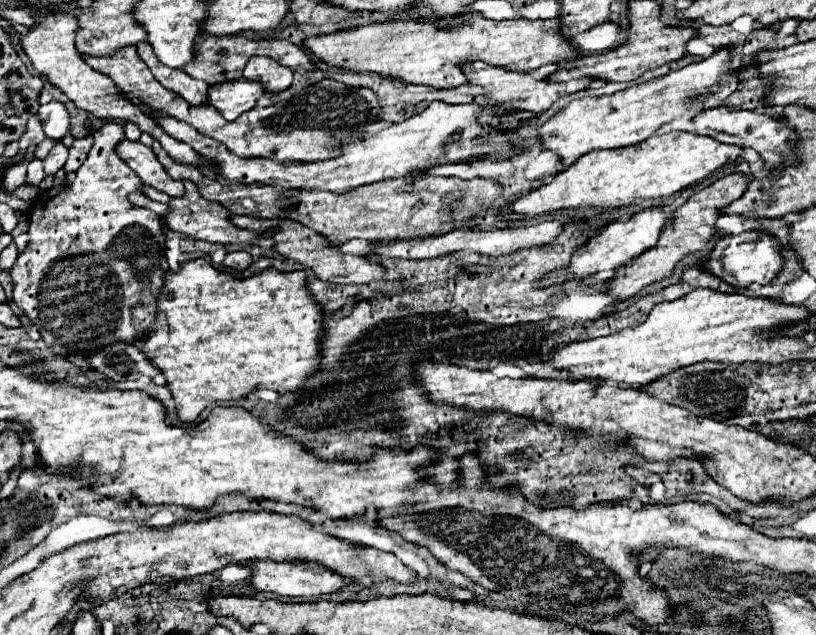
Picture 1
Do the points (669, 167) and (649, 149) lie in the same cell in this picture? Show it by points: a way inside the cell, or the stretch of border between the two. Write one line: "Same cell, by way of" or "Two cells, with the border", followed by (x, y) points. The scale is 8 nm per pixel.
Same cell, by way of (650, 166)

